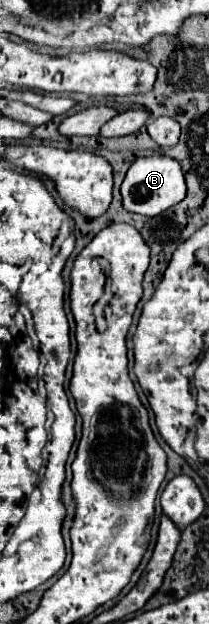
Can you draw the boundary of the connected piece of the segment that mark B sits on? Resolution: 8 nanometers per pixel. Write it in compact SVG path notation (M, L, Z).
M151 155L151 157L139 157L129 167L123 183L121 183L121 195L123 195L123 207L131 213L155 217L169 207L181 203L185 199L187 187L185 177L181 171L179 161L167 157L167 155Z

